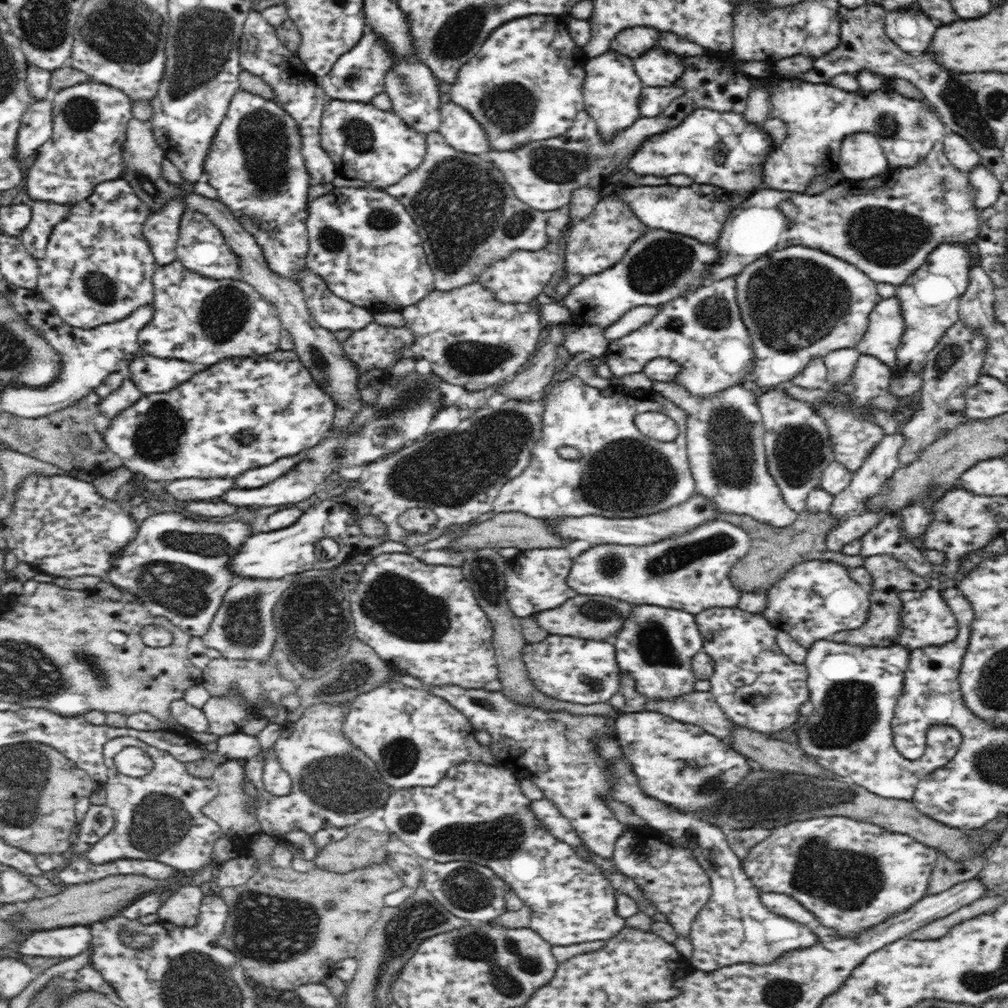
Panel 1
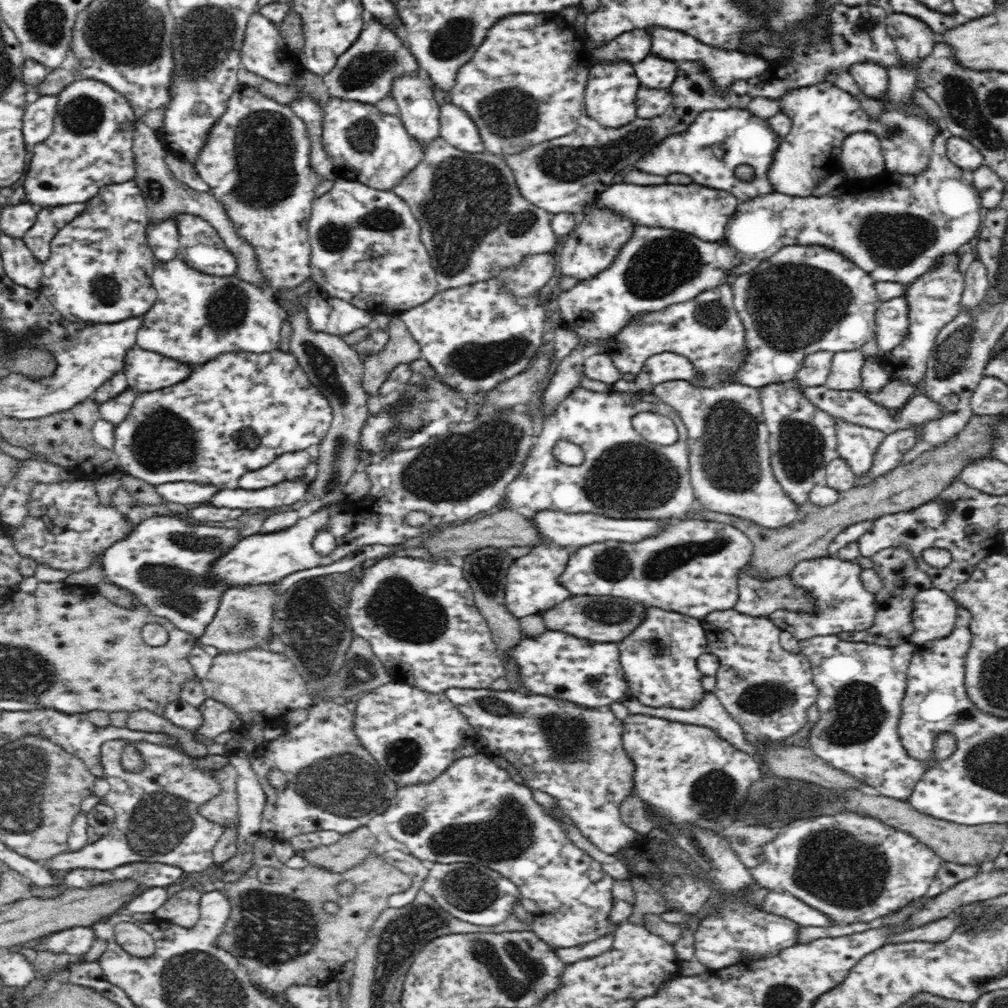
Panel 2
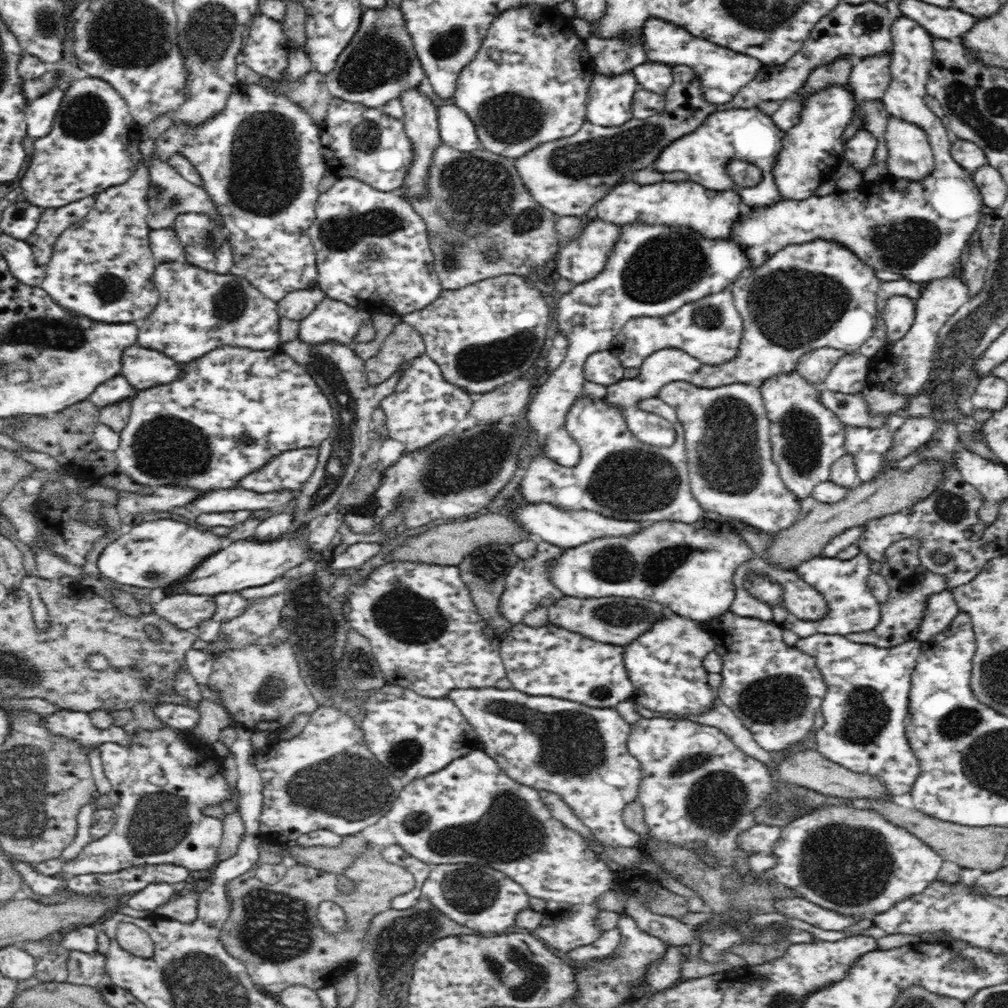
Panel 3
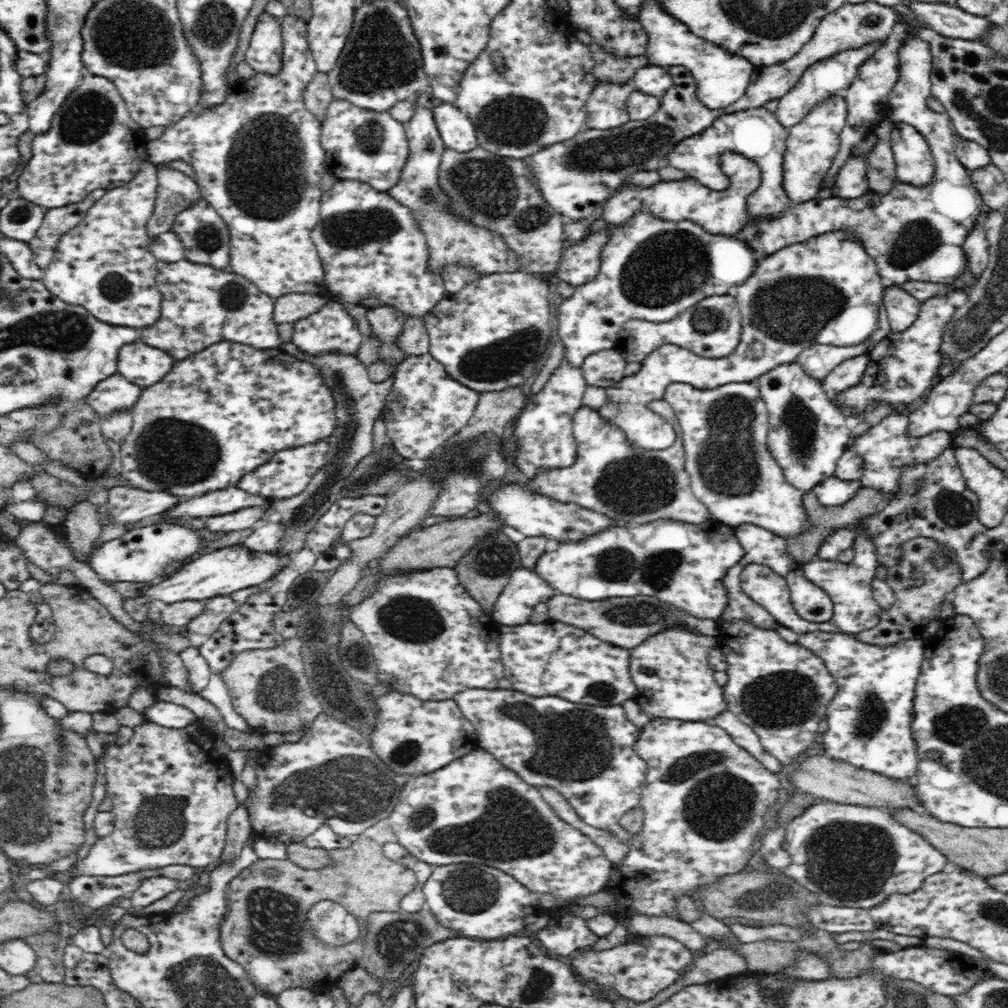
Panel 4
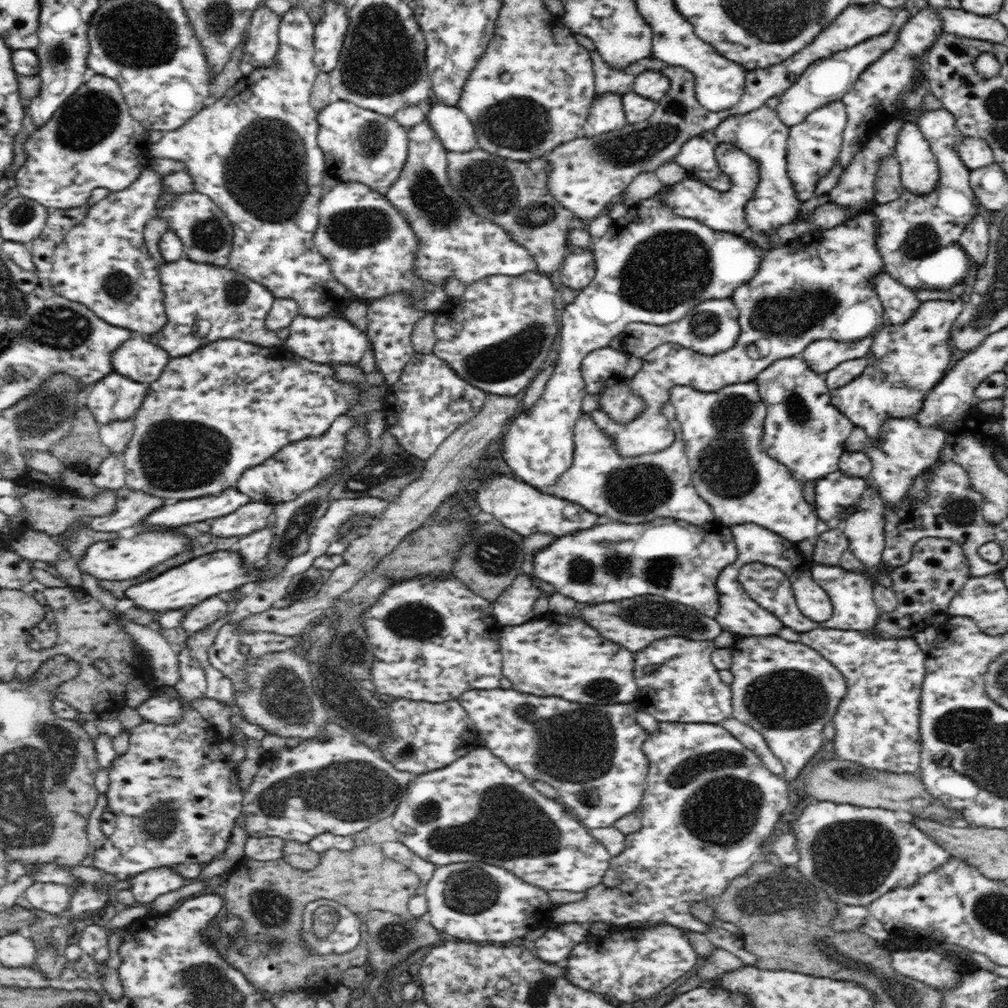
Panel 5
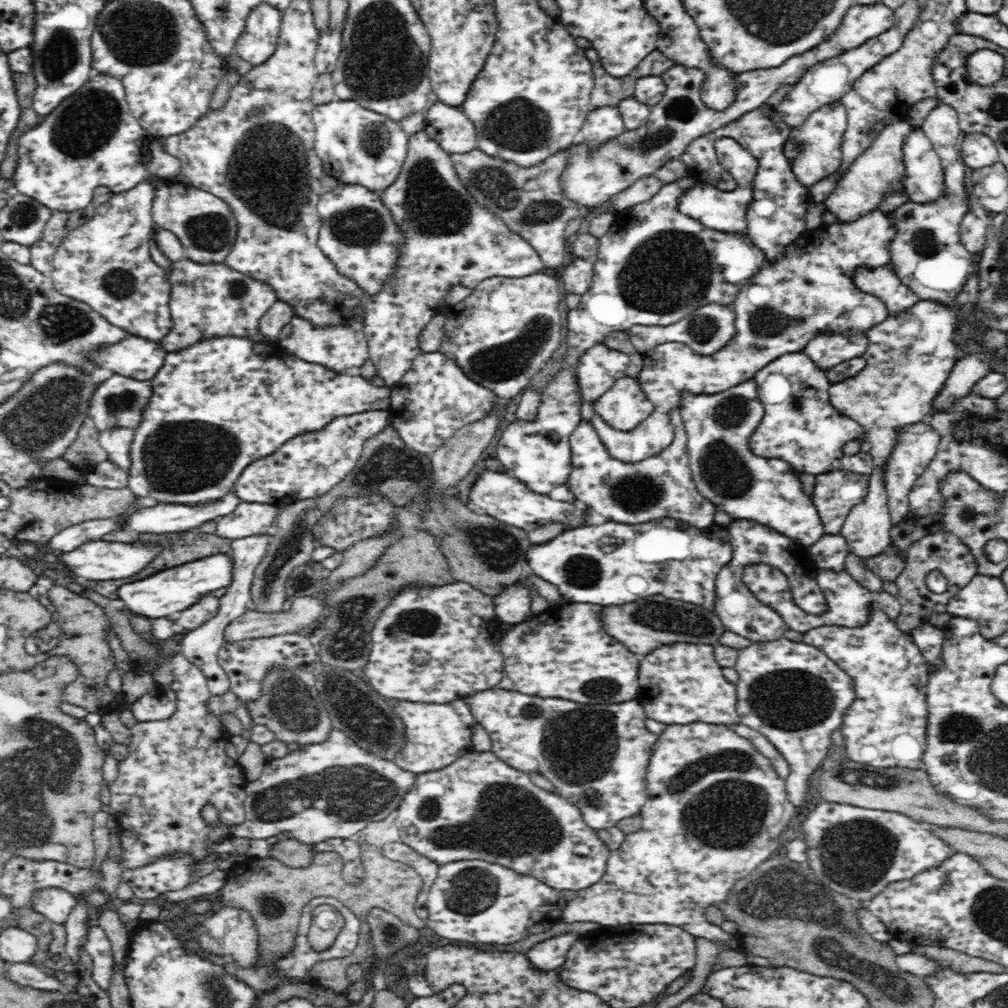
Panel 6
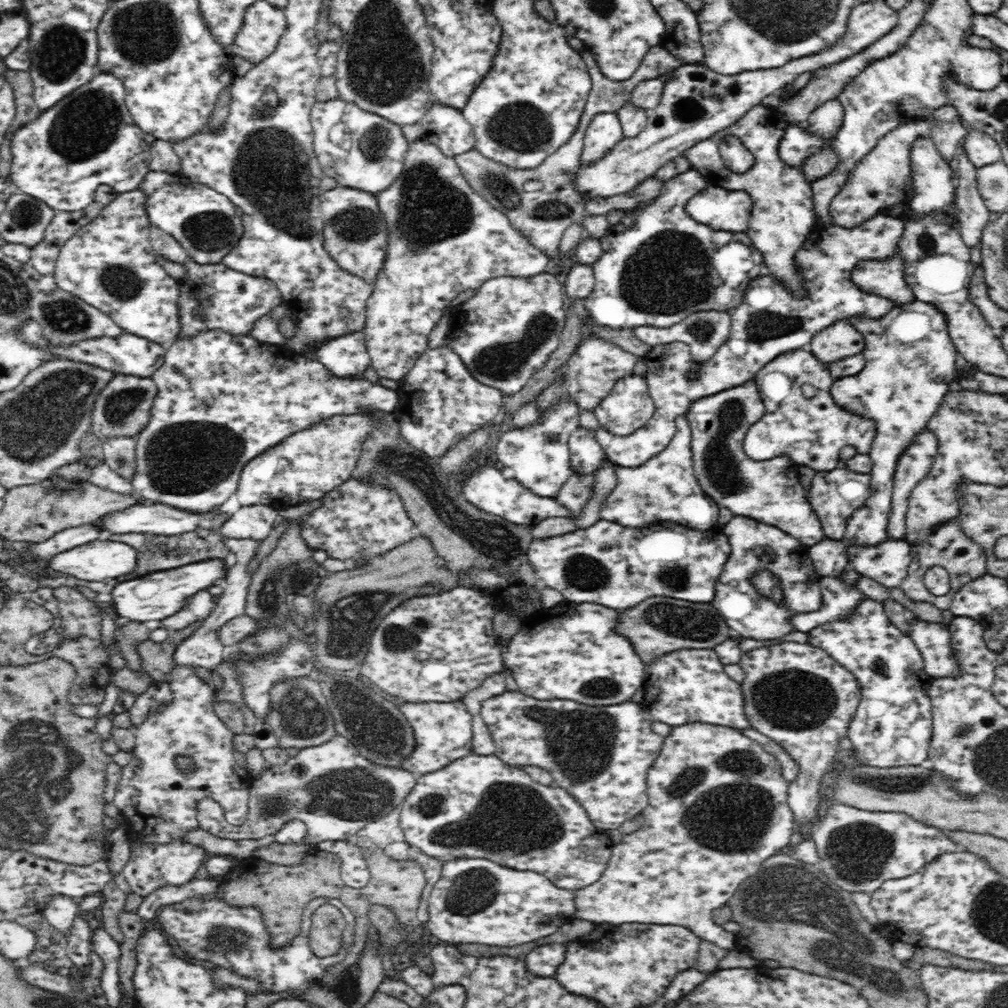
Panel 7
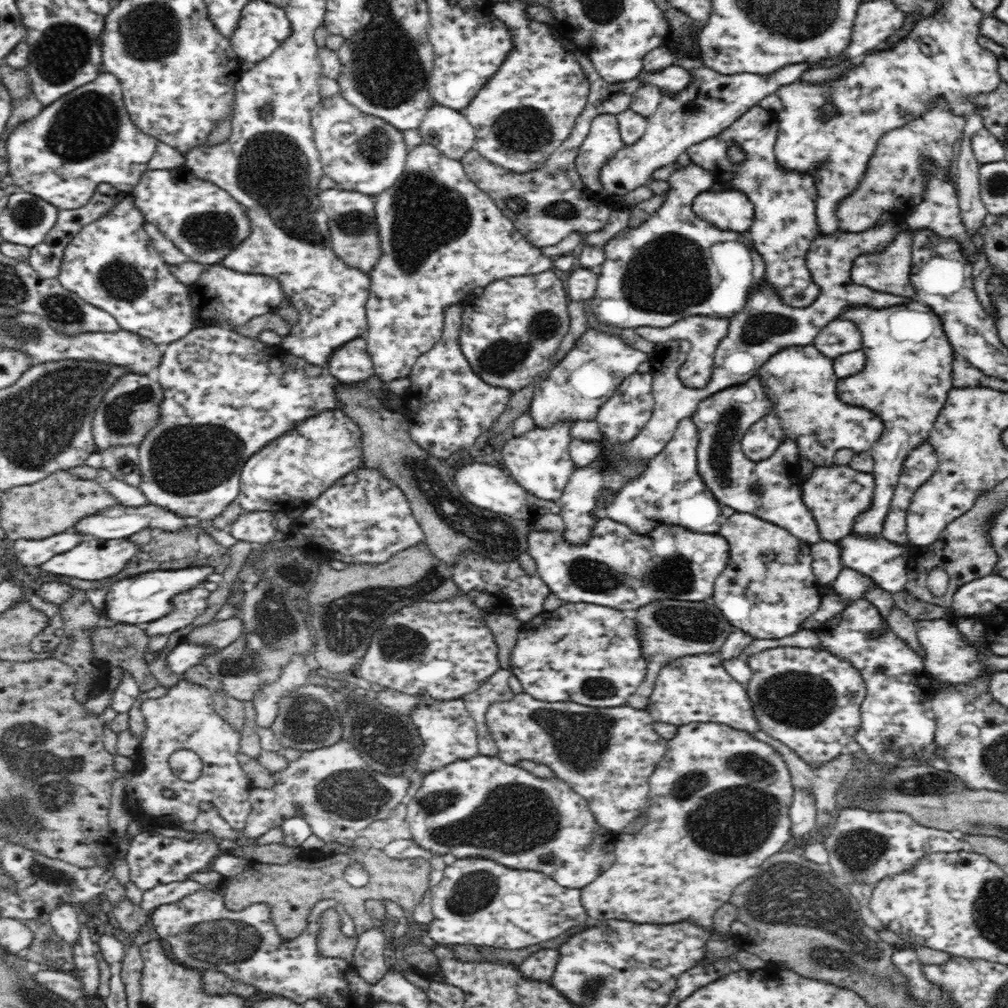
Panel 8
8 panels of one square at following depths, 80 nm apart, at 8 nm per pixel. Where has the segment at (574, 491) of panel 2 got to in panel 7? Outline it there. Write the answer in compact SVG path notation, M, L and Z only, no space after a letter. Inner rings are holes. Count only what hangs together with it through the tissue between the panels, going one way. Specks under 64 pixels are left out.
M682 414L674 422L675 436L662 452L640 466L612 464L616 484L612 494L600 502L600 518L630 528L644 528L662 520L682 522L694 530L708 530L718 525L718 503L702 492L693 473L690 425ZM578 426L568 440L573 474L594 475L608 461L605 450L600 446L595 431Z

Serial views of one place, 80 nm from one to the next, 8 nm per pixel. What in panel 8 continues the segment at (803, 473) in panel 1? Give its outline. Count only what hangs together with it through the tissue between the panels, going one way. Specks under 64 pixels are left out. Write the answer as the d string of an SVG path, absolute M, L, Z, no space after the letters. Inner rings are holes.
M814 345L791 346L778 352L766 361L759 369L757 376L762 381L764 392L768 395L772 410L765 417L755 422L744 434L741 442L741 452L754 462L770 458L784 441L794 441L798 445L798 457L812 461L814 465L831 467L834 455L841 448L851 448L855 453L867 451L878 441L884 423L864 407L846 405L836 395L836 382L839 379L832 370L832 360L825 358Z

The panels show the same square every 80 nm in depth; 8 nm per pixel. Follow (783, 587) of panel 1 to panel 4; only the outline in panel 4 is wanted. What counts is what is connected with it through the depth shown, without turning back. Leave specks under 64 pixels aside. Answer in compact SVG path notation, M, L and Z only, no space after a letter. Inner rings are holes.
M863 522L850 526L857 531L853 548L855 555L849 564L840 563L836 561L824 561L819 558L804 564L803 573L806 580L824 590L832 601L833 616L827 622L816 623L803 620L800 616L790 618L790 612L795 612L792 608L784 608L780 612L770 612L769 614L781 626L796 632L796 634L806 634L814 632L836 632L842 634L858 634L864 630L871 630L878 626L880 622L880 615L882 608L872 596L872 579L875 577L876 568L879 566L877 555L875 554L874 545L870 539L862 537L862 530L864 530Z

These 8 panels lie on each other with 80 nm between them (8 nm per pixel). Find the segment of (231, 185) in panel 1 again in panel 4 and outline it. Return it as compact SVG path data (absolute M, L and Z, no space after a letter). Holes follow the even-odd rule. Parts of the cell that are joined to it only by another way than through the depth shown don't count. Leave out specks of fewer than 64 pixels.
M286 15L281 20L281 29L282 29L282 36L283 36L283 55L282 55L282 70L280 70L278 75L268 75L268 74L260 74L257 73L254 75L254 78L252 80L244 80L242 78L239 78L239 80L236 82L235 85L230 85L228 90L228 96L226 96L226 102L222 104L222 106L216 106L216 108L210 108L210 110L204 110L204 112L200 111L199 113L188 113L186 116L184 116L182 119L178 120L178 122L174 122L174 124L170 125L169 127L166 127L164 130L164 134L160 136L157 140L154 140L152 142L149 142L147 144L147 153L149 156L149 161L151 163L160 164L160 163L169 163L172 162L172 160L185 160L186 162L189 162L195 170L195 181L196 184L199 186L201 196L202 198L206 199L206 201L209 203L214 210L216 210L216 213L224 219L224 223L228 225L228 230L230 231L230 244L231 244L231 251L230 251L230 267L232 272L239 274L240 276L243 276L244 278L247 278L252 284L256 285L262 293L272 297L274 300L277 298L280 298L281 296L284 296L286 294L292 294L294 292L296 293L302 293L302 294L326 294L328 295L329 300L333 300L329 294L326 292L326 287L324 287L324 269L322 269L322 263L320 263L320 257L318 256L318 251L316 250L316 245L314 244L314 241L310 238L311 230L314 230L314 226L317 224L319 220L319 203L321 202L320 198L322 198L322 192L320 194L314 194L314 189L310 190L310 186L316 186L320 180L322 180L322 174L324 174L326 168L327 168L327 162L325 161L325 151L322 149L320 140L321 140L321 124L320 121L316 117L314 117L305 106L305 103L303 102L303 91L305 90L305 87L307 86L308 82L312 81L312 78L314 74L317 71L317 66L314 60L314 57L312 56L312 51L310 51L310 47L308 47L308 41L306 40L306 22L302 21L302 19L296 19L296 17L292 17L290 15Z

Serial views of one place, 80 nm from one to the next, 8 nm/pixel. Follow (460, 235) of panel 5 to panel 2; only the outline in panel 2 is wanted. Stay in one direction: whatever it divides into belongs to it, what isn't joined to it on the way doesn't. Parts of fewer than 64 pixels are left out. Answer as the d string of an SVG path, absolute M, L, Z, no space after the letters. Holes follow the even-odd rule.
M422 70L418 73L407 73L406 75L397 76L392 82L392 89L390 96L396 101L398 105L398 116L404 123L406 131L410 137L422 143L422 147L426 147L431 141L439 138L440 116L436 96L433 93L433 84L426 74L426 78L422 78Z

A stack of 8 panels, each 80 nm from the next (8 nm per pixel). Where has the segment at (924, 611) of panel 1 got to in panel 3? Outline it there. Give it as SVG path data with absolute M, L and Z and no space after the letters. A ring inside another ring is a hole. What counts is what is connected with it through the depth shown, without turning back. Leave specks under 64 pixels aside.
M944 590L928 596L926 610L916 639L925 643L934 635L946 633L960 612L950 591Z

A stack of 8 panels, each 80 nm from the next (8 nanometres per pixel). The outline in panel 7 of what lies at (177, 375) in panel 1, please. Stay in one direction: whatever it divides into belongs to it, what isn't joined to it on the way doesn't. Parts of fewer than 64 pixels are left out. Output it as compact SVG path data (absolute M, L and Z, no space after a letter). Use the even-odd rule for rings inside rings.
M122 333L119 337L102 337L76 343L76 346L66 348L54 348L54 357L68 359L69 361L86 363L98 368L112 371L114 374L132 375L138 378L151 378L151 376L162 366L166 348L134 333Z

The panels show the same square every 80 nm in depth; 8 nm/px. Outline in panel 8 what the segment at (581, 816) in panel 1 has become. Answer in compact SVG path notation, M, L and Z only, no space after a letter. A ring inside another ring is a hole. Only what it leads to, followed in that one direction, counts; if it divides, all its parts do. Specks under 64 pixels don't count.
M525 693L515 694L515 696L510 701L496 701L492 702L490 706L488 706L488 710L486 710L485 721L487 727L489 728L489 733L492 735L492 739L496 743L498 747L497 756L502 759L505 763L510 763L511 765L516 765L517 762L521 760L530 760L532 762L542 763L548 767L550 770L554 772L554 776L558 777L558 779L564 781L564 783L570 785L570 788L578 793L580 796L587 799L588 809L592 811L592 815L594 815L594 819L596 822L610 830L615 834L621 833L630 822L633 822L637 818L643 817L646 809L649 805L649 792L650 787L648 784L648 778L652 772L654 772L654 768L656 768L656 764L660 762L662 756L664 756L664 752L666 752L666 742L665 738L662 738L658 733L654 730L655 720L652 718L652 715L646 710L636 710L632 708L629 704L624 704L622 706L612 706L612 708L596 708L592 706L584 706L580 704L576 704L572 701L564 701L564 702L546 702L546 701L538 701L536 698L529 696Z

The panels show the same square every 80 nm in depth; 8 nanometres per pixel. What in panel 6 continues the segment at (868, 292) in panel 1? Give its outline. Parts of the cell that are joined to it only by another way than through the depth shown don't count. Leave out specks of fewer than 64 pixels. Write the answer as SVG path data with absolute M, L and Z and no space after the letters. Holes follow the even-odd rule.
M877 210L854 221L821 225L810 233L802 232L792 244L784 248L784 254L778 260L770 262L766 259L750 282L742 286L742 290L738 290L732 302L732 309L735 311L735 335L722 350L707 358L701 358L686 345L665 343L643 355L644 365L636 379L640 383L640 389L654 405L652 414L632 430L616 430L596 412L590 420L610 456L622 462L640 462L651 460L654 454L669 447L675 437L675 428L668 416L668 410L678 407L678 396L684 390L692 394L716 394L728 390L731 386L754 379L759 370L782 355L801 353L808 341L818 335L835 331L844 333L846 337L865 334L865 331L884 322L889 317L886 305L874 295L860 290L854 283L854 277L860 270L888 265L890 260L888 244L894 238L894 234L896 227L889 222L884 213Z

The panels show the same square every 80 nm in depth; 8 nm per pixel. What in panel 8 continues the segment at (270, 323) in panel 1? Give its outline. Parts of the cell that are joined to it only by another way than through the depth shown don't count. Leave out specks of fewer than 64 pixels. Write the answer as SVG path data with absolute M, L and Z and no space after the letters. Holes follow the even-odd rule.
M221 263L208 265L198 280L189 286L188 295L194 316L192 323L196 321L194 328L202 326L200 318L215 320L218 326L226 326L235 330L244 326L248 320L255 316L262 316L266 312L273 312L285 299L284 291L278 283L278 279L263 274L246 274L226 268Z

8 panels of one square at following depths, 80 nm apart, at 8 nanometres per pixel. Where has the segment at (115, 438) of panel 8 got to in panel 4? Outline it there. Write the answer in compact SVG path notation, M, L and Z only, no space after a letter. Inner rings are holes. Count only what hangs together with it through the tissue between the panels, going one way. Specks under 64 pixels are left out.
M116 373L101 380L84 399L101 417L112 412L120 412L124 408L131 410L132 404L138 400L142 389L128 382L120 373Z

